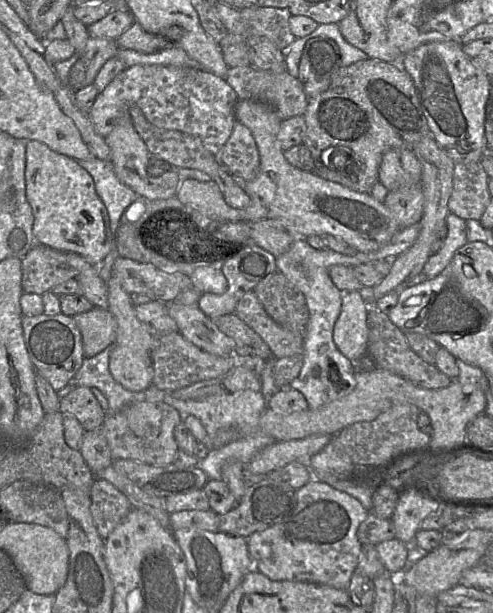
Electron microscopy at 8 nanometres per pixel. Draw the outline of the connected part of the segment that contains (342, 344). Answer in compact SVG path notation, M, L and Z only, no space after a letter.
M360 292L342 294L340 315L334 325L333 340L337 349L351 362L359 361L367 353L367 317L370 305Z

